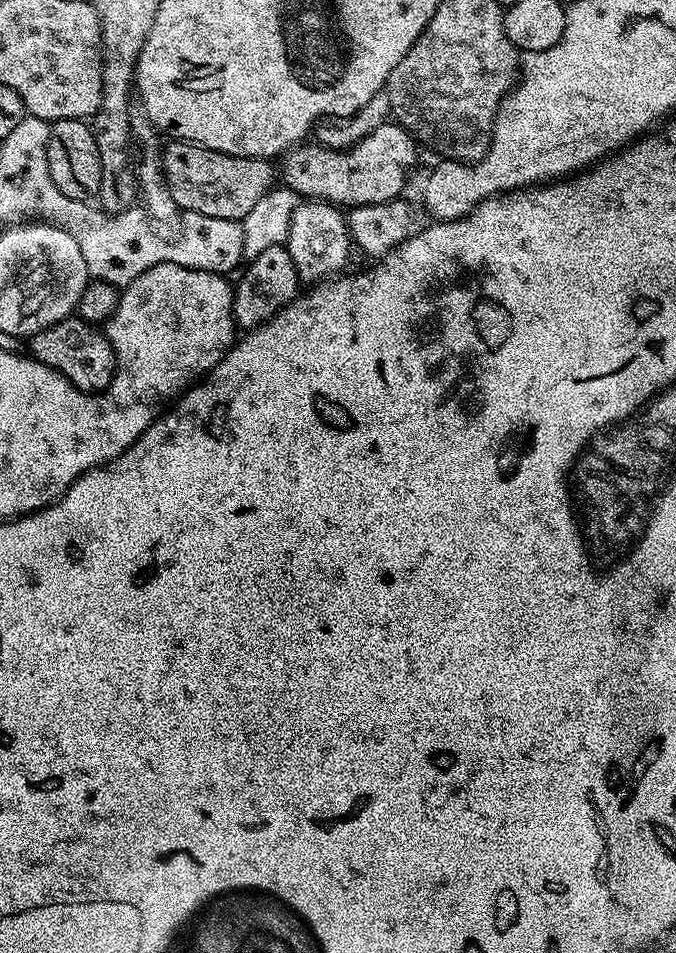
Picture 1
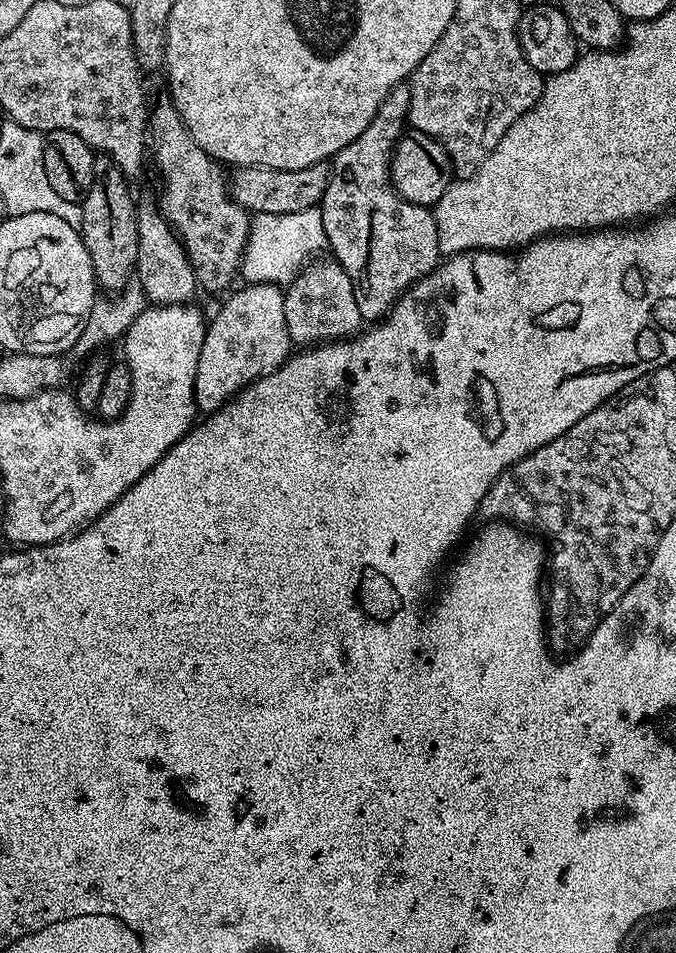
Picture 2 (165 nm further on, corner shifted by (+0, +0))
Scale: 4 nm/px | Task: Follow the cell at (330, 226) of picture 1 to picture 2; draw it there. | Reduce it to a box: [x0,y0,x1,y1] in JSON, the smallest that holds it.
[284,259,362,346]

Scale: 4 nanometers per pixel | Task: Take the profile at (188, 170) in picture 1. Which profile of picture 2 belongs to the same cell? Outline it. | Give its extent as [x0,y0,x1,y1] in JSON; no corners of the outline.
[230,163,328,214]

